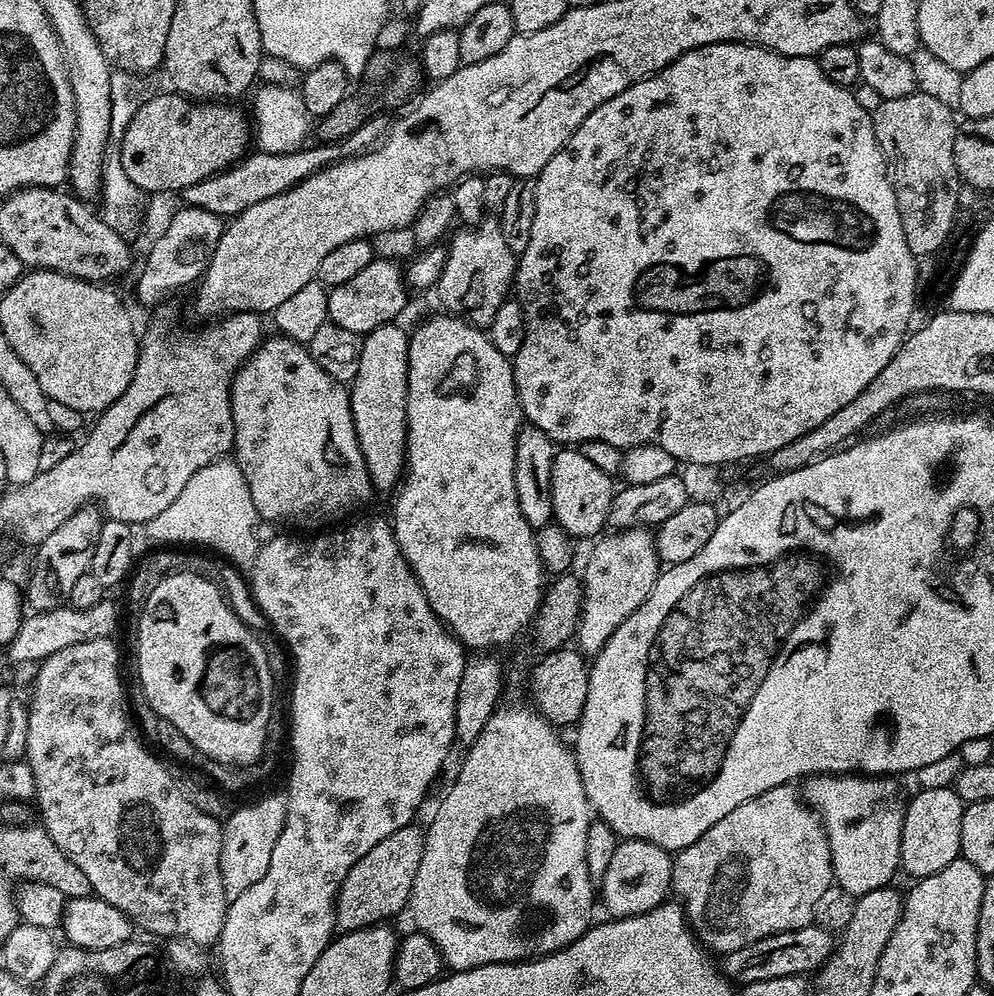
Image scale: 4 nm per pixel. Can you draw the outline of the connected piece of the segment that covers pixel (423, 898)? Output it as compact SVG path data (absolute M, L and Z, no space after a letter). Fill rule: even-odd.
M497 707L486 726L482 726L482 734L478 734L473 744L467 745L465 752L468 753L465 754L448 793L441 798L432 821L429 822L428 828L426 827L422 863L418 865L418 874L414 874L414 886L410 890L406 909L407 915L412 915L412 920L416 923L413 925L427 934L438 946L445 965L458 972L487 964L515 964L535 960L537 956L549 956L551 952L557 952L573 944L583 932L588 931L594 920L594 881L586 870L586 830L590 830L594 813L588 805L573 749L562 743L559 731L546 717L540 715L535 707L504 707Z

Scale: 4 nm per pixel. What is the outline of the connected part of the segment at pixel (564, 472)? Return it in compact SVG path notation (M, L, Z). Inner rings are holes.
M572 446L561 447L556 453L552 467L555 523L561 524L573 538L599 537L608 524L608 511L614 495L612 484L614 484L613 477L598 470L598 466L594 466L594 462L586 458L586 454L582 454Z

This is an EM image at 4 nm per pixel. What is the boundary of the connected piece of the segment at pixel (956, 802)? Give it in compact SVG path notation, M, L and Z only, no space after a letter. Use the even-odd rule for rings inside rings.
M955 787L942 789L920 788L917 796L907 801L902 822L900 868L911 878L938 874L950 862L961 859L962 814L966 804L956 793Z

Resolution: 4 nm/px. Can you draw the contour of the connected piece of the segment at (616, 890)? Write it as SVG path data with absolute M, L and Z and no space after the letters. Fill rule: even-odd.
M621 839L614 850L614 858L610 858L610 866L606 866L606 874L598 881L598 900L604 903L607 915L612 918L637 916L665 903L672 892L673 859L673 853L662 846L654 846L654 842Z

